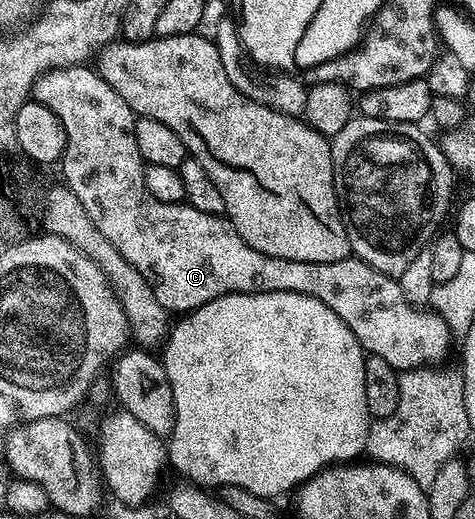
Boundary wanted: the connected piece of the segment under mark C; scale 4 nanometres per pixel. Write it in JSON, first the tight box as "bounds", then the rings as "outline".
{"bounds":[31,65,454,373],"outline":[[[88,65],[75,67],[53,67],[36,79],[32,87],[31,98],[35,102],[46,105],[58,121],[62,121],[62,129],[66,129],[66,149],[62,160],[64,167],[63,182],[82,201],[86,213],[90,213],[90,221],[102,229],[102,233],[146,277],[150,289],[154,289],[154,297],[158,297],[158,305],[162,305],[169,313],[187,313],[197,311],[202,305],[214,301],[223,295],[253,295],[254,293],[302,293],[322,301],[354,333],[368,355],[382,357],[397,373],[419,371],[440,365],[448,355],[448,346],[454,339],[454,333],[442,321],[442,317],[431,309],[411,303],[402,293],[399,282],[393,276],[374,269],[366,261],[349,257],[342,261],[329,263],[311,263],[310,261],[286,261],[278,257],[270,257],[266,253],[258,253],[234,229],[234,225],[224,215],[198,213],[198,209],[189,207],[187,202],[167,203],[158,201],[158,197],[146,189],[144,176],[145,161],[138,153],[138,141],[131,130],[120,131],[116,135],[116,115],[132,115],[130,105],[114,93],[114,89],[100,76],[99,70]]]}

